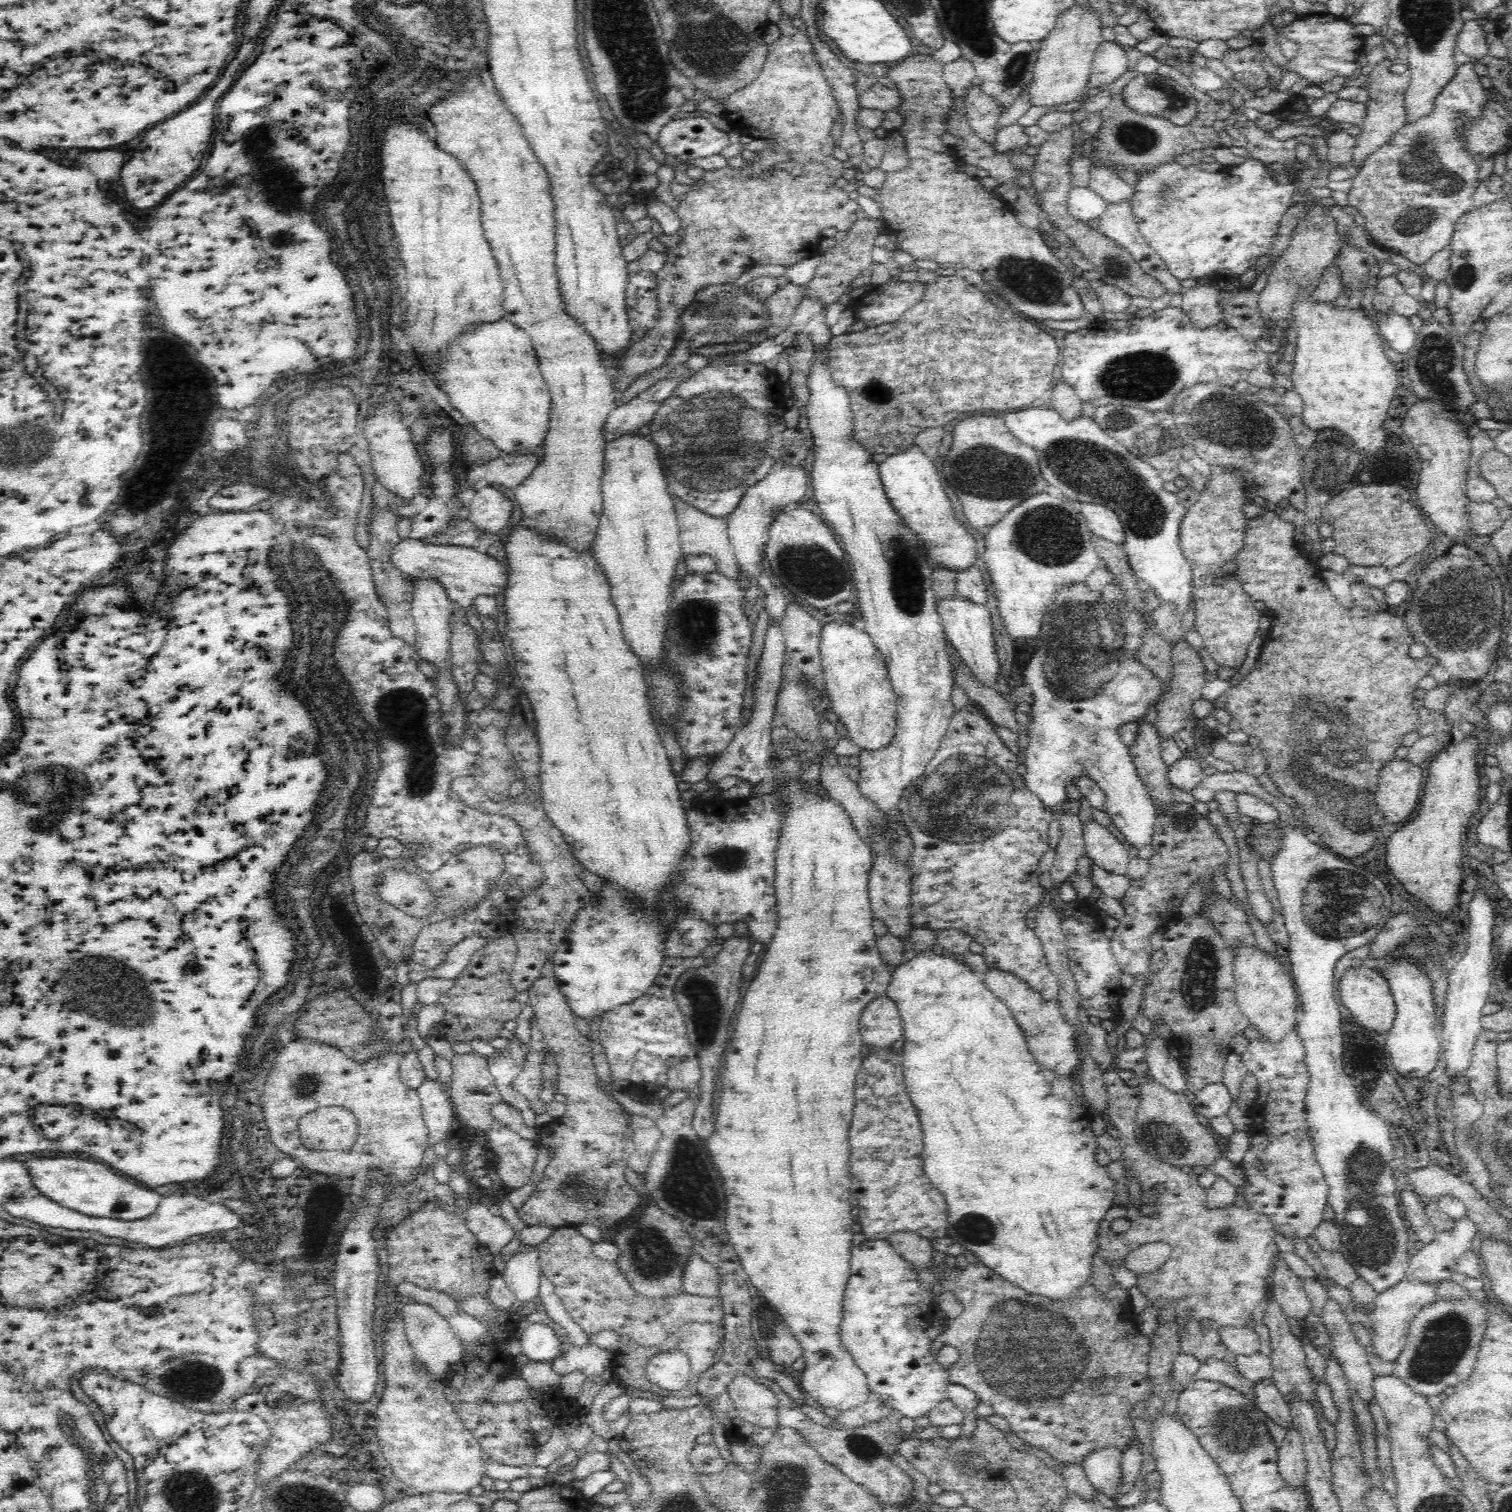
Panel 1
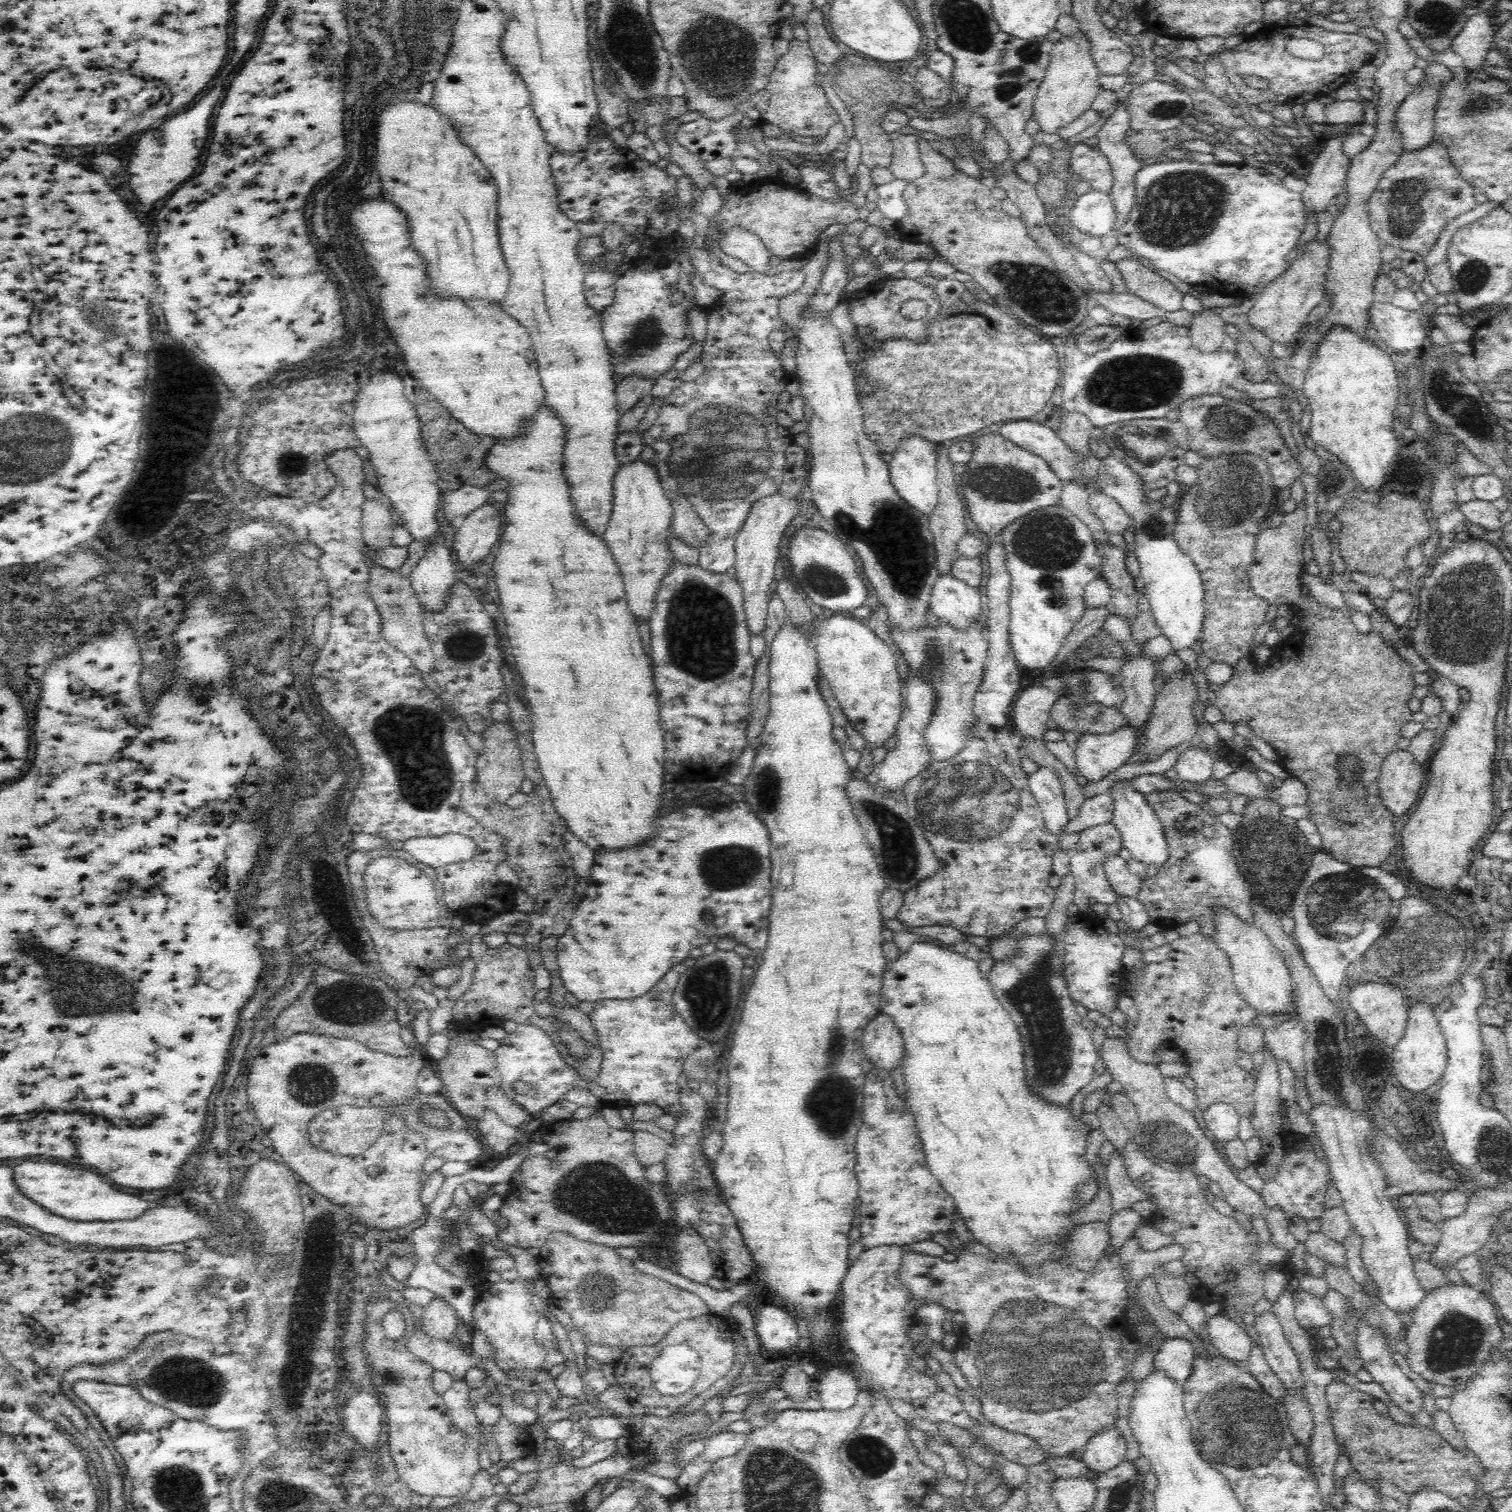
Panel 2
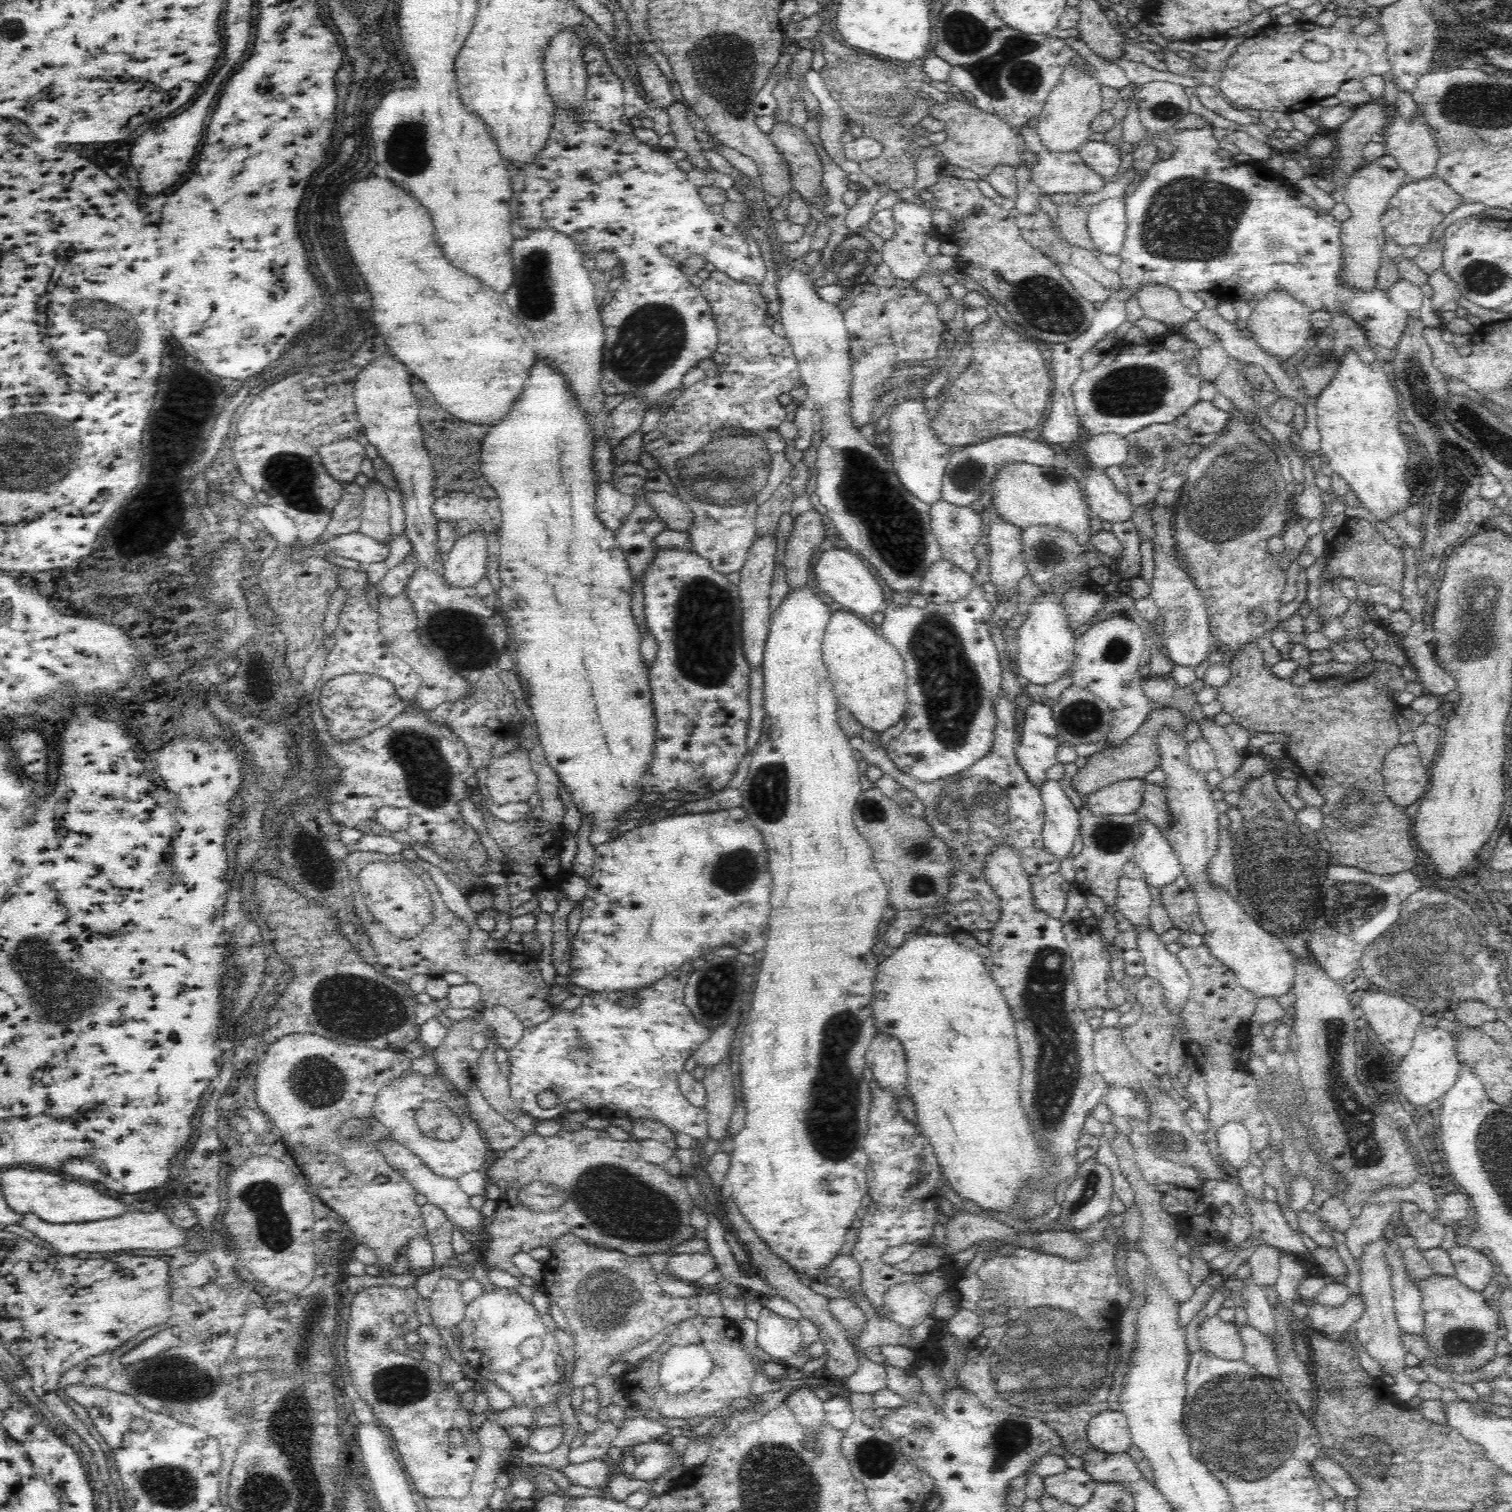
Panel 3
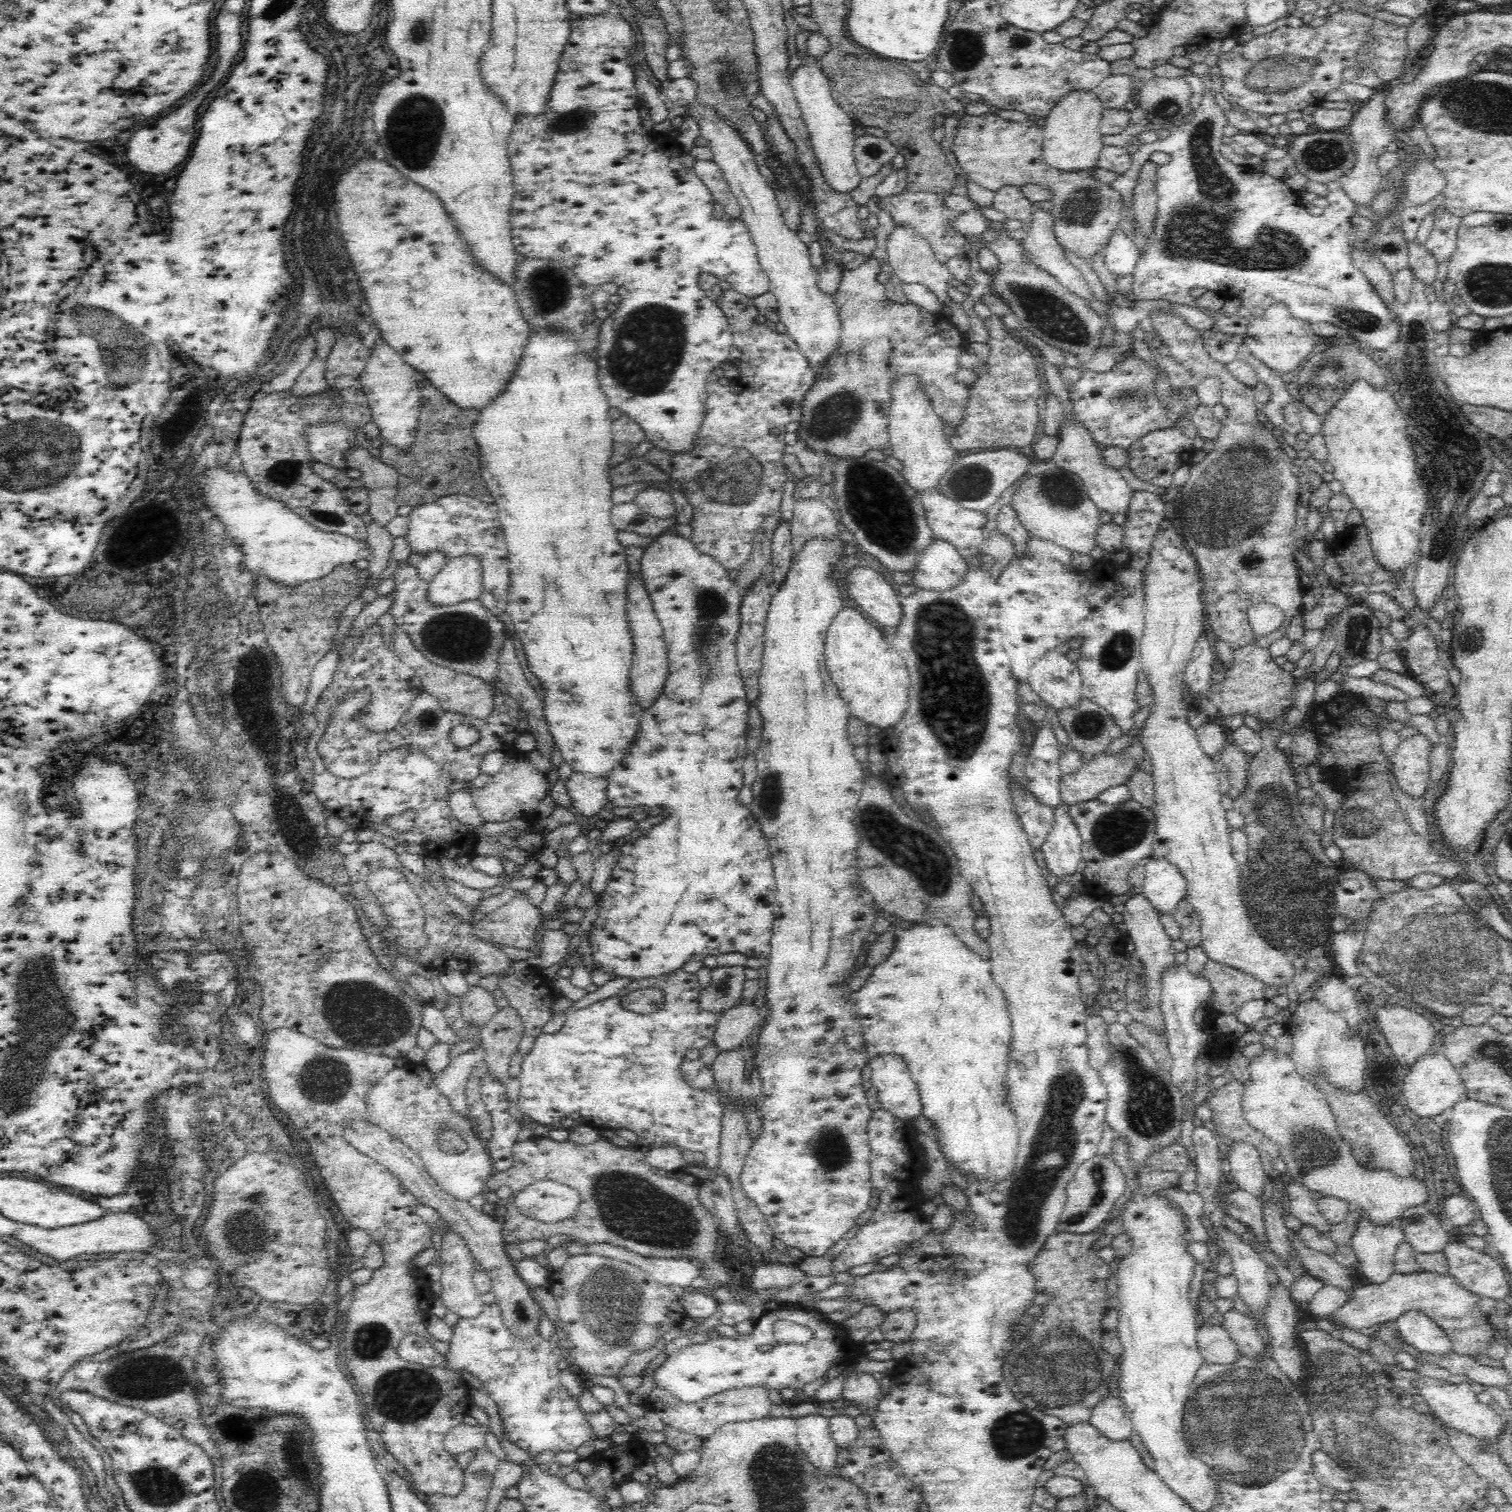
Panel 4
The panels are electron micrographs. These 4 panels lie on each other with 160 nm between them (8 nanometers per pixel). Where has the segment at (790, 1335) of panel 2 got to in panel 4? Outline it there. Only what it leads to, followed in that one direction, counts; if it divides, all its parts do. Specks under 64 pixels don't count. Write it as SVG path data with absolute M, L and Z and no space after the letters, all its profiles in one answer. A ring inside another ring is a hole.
M781 1302L777 1308L765 1310L762 1316L754 1321L752 1333L740 1334L737 1338L716 1335L704 1343L686 1345L685 1349L679 1353L666 1358L660 1366L652 1370L650 1375L656 1389L668 1391L685 1404L696 1404L700 1400L714 1398L714 1396L726 1391L737 1391L750 1387L764 1387L766 1392L776 1390L780 1393L784 1388L802 1392L806 1384L825 1377L830 1368L839 1365L844 1368L851 1362L854 1355L862 1353L862 1344L851 1339L849 1333L850 1331L843 1328L841 1323L829 1320L826 1314L813 1310L813 1307L804 1308L797 1302ZM779 1320L788 1320L794 1324L806 1326L813 1332L813 1337L804 1344L780 1344L776 1341L774 1334L774 1323Z

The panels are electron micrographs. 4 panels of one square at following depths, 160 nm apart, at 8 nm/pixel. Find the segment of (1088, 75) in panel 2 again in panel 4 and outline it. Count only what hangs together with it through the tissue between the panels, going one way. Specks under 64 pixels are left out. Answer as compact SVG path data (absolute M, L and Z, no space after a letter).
M1072 91L1067 95L1054 106L1043 126L1043 159L1048 166L1065 173L1090 172L1098 167L1105 147L1103 134L1099 131L1103 105L1093 91Z

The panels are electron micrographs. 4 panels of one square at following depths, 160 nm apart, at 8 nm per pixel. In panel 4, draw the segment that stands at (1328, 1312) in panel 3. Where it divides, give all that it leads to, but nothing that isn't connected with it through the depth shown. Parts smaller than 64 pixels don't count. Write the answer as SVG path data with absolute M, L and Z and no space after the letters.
M1420 1271L1401 1275L1394 1272L1382 1284L1371 1283L1355 1288L1351 1299L1346 1301L1342 1308L1333 1312L1333 1318L1338 1326L1357 1331L1375 1324L1395 1322L1399 1316L1408 1311L1420 1311L1443 1328L1448 1338L1453 1340L1453 1348L1457 1354L1474 1356L1476 1352L1484 1353L1492 1336L1497 1334L1492 1322L1476 1324L1480 1320L1480 1315L1487 1317L1489 1313L1479 1305L1483 1298L1480 1294L1474 1295L1462 1288L1449 1274L1439 1275Z

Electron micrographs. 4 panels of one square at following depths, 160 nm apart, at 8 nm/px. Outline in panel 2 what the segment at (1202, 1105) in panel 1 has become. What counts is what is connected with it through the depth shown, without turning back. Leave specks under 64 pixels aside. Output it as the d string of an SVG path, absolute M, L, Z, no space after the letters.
M1211 1104L1208 1110L1203 1112L1203 1116L1216 1141L1226 1144L1239 1139L1240 1115L1236 1109L1232 1108L1232 1105Z

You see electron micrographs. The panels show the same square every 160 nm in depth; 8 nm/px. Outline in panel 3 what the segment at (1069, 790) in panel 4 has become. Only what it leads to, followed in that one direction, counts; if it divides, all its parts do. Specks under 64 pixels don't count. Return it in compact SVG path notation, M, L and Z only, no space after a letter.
M1155 705L1152 712L1148 715L1145 723L1130 736L1121 746L1111 746L1108 749L1098 751L1086 758L1085 764L1080 767L1070 781L1070 786L1076 790L1080 796L1098 792L1101 788L1110 786L1111 784L1130 779L1144 779L1148 772L1152 772L1158 767L1159 756L1156 740L1160 732L1160 728L1171 726L1178 732L1182 731L1185 725L1185 716L1182 711L1172 707Z

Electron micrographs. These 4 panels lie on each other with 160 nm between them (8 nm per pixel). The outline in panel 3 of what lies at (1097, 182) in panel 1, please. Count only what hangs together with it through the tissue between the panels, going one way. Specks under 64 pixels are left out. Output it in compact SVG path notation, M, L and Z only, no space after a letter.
M1090 141L1078 153L1082 160L1107 183L1118 178L1122 154L1116 145L1104 141Z

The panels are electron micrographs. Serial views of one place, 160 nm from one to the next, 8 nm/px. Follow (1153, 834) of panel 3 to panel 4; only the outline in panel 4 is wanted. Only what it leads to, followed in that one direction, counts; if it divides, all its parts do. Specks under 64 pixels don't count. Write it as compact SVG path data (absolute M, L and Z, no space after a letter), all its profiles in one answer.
M1150 856L1144 867L1145 879L1140 891L1158 915L1174 916L1187 896L1186 879L1176 866L1154 856Z

